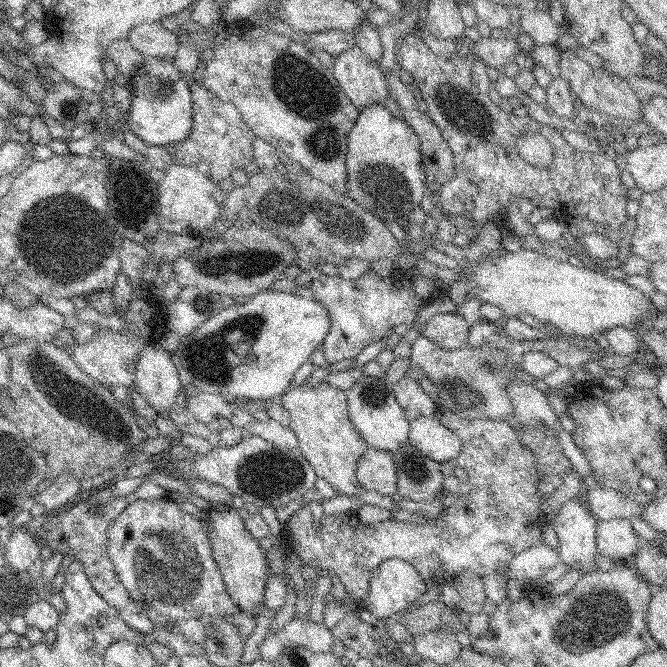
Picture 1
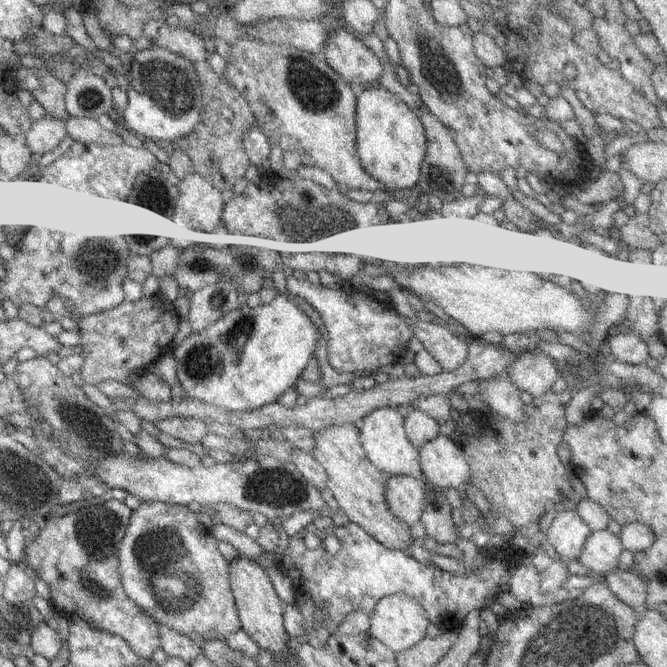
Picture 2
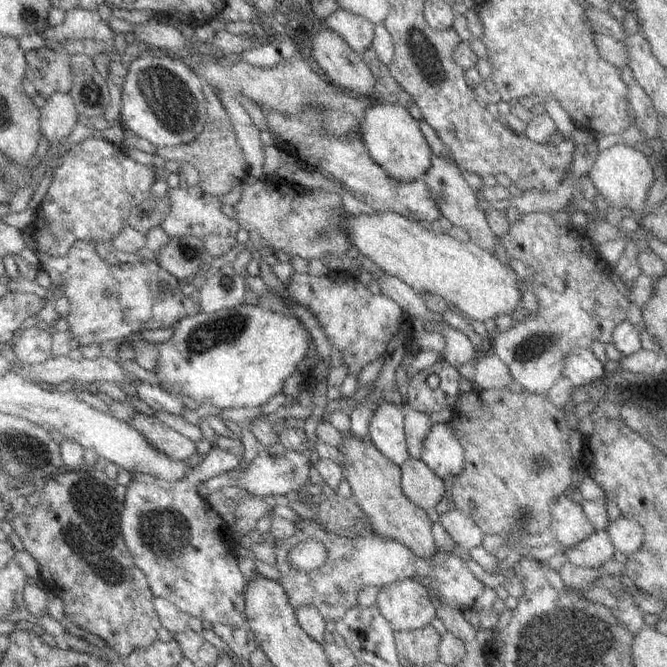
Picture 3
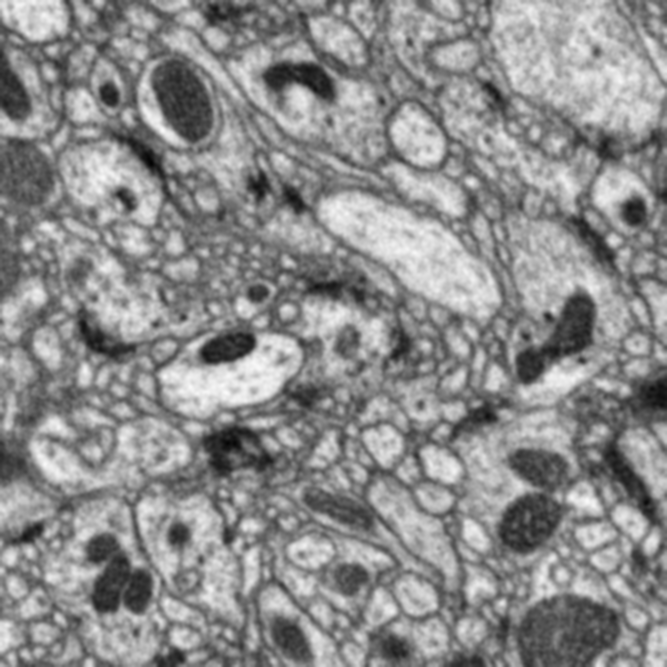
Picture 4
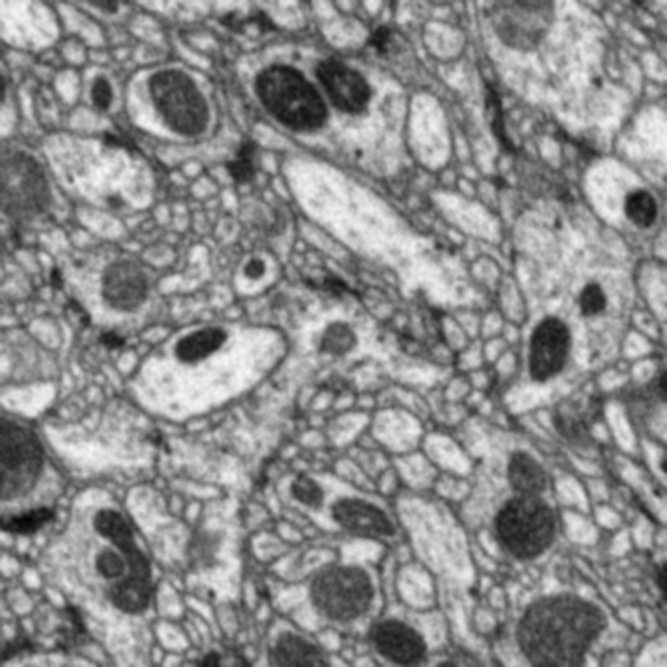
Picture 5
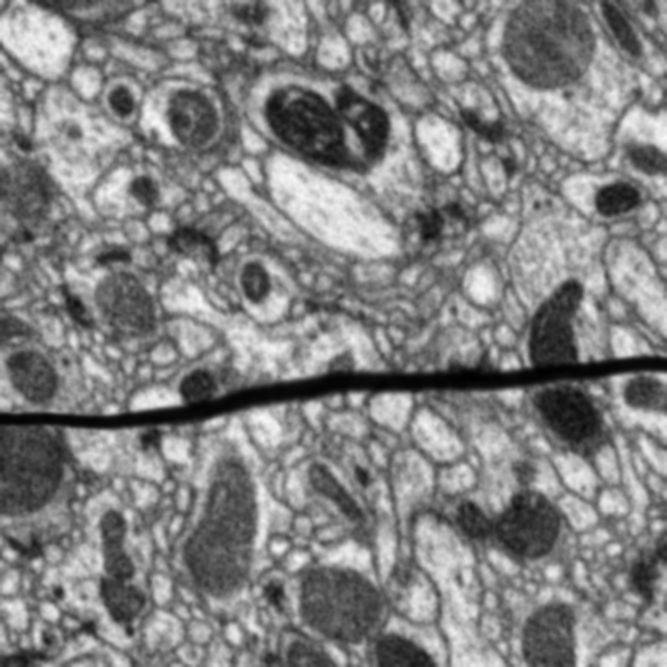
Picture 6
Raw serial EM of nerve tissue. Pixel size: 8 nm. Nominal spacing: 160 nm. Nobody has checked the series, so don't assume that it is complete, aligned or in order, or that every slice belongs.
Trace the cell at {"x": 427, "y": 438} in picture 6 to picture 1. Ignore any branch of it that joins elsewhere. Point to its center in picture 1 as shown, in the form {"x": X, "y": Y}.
{"x": 427, "y": 435}

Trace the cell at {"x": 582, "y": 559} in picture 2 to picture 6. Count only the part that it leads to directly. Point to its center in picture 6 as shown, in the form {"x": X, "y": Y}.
{"x": 581, "y": 516}

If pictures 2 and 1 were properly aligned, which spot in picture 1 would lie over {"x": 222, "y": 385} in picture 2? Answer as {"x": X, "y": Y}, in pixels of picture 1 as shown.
{"x": 227, "y": 375}

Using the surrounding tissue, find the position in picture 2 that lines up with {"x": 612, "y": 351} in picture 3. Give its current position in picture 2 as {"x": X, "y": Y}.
{"x": 616, "y": 359}

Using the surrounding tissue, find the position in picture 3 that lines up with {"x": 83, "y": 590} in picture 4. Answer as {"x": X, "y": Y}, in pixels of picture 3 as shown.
{"x": 66, "y": 564}

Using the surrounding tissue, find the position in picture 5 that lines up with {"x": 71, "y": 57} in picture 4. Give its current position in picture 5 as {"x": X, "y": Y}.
{"x": 49, "y": 62}

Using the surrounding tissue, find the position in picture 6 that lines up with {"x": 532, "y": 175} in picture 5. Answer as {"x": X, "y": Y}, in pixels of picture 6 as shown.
{"x": 528, "y": 180}

